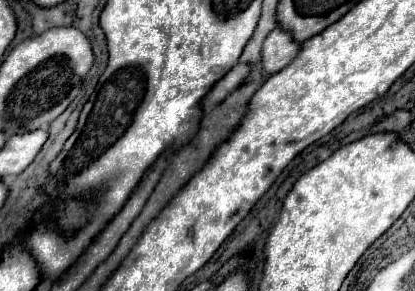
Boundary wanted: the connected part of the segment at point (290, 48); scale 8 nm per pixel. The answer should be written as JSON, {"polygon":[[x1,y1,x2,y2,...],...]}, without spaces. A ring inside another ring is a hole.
{"polygon":[[275,28,267,36,267,40,263,42,263,48,261,48,261,68,263,68,263,72,277,74,279,70,283,70,293,60,299,46,301,44,293,42,293,38,287,32,283,32,281,28]]}

